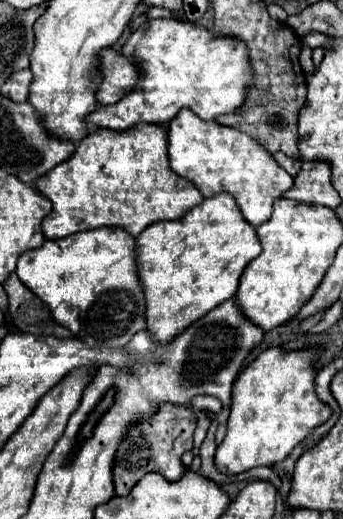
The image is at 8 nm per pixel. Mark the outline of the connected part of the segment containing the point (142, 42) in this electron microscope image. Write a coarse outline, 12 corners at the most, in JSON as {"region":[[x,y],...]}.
{"region":[[150,19],[102,51],[98,107],[124,131],[216,119],[254,79],[244,41]]}

